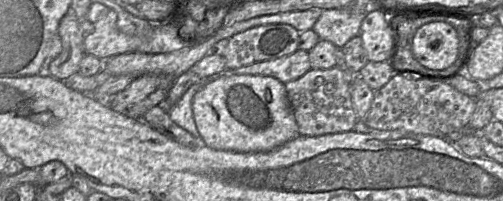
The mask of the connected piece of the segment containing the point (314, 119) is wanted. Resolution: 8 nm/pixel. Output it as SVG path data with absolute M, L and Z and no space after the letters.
M340 67L311 69L284 85L300 135L315 137L354 129L358 118L352 104L350 83Z

